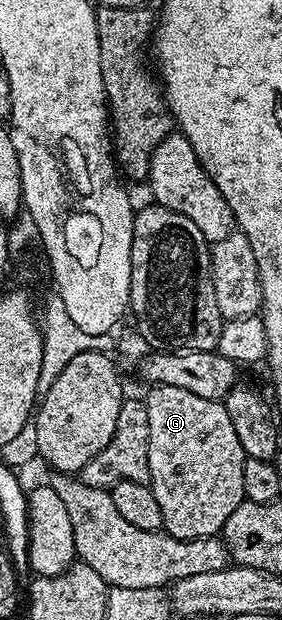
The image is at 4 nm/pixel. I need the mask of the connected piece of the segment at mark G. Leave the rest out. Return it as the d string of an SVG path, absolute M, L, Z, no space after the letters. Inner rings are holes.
M154 385L151 393L144 397L144 404L148 411L148 471L150 472L149 487L156 495L156 503L160 503L160 515L162 516L162 529L171 533L181 541L191 541L201 537L213 537L221 534L224 523L232 511L241 501L246 500L244 491L244 463L247 456L244 447L240 447L240 438L236 430L232 428L232 419L228 419L228 411L222 401L212 399L200 399L200 395L192 395L192 391L184 391L184 387L172 387L171 385Z

